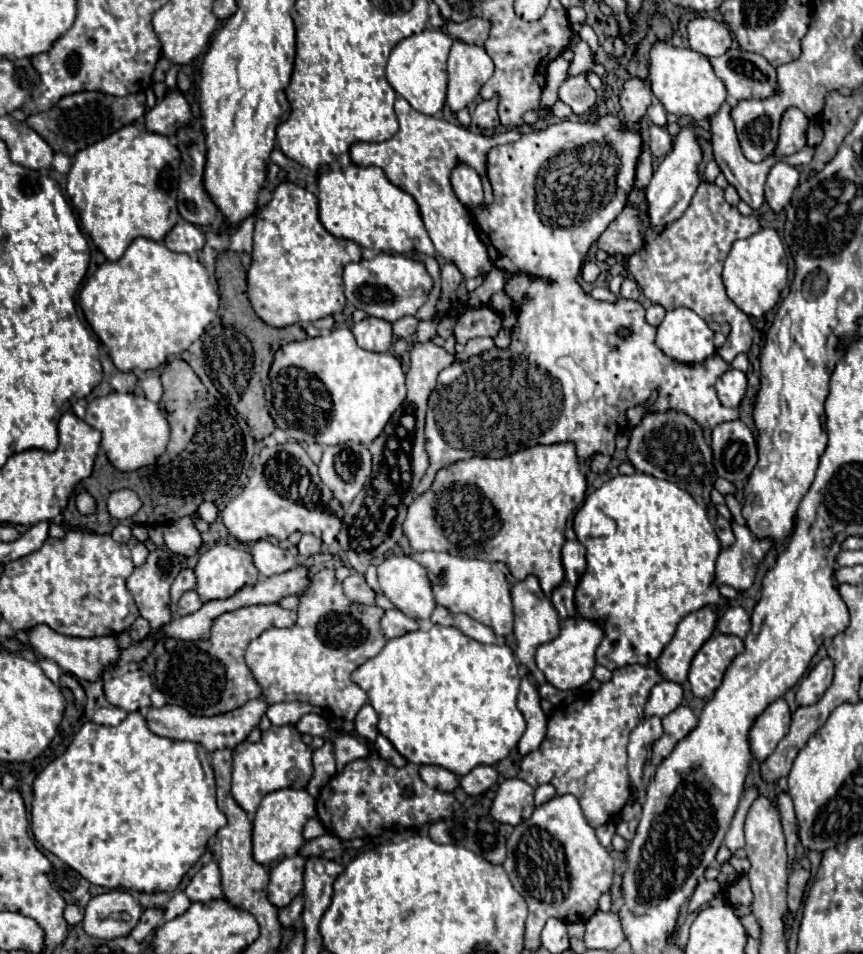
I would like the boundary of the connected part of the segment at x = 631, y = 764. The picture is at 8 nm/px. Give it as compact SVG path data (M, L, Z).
M660 718L646 720L646 724L638 724L628 742L628 772L630 772L630 782L638 790L638 798L644 798L646 790L642 788L642 768L648 760L648 750L652 750L654 740L662 736L662 722Z

